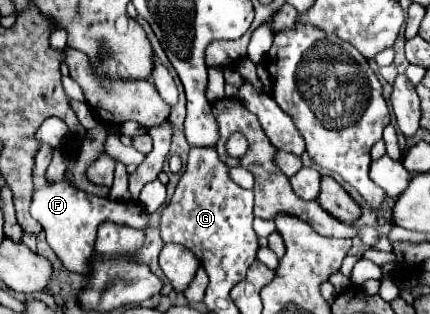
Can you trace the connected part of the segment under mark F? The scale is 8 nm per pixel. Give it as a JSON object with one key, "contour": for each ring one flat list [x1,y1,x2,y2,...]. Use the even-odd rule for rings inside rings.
{"contour":[[43,182,31,202,31,216,43,226,43,232,47,236,47,244,51,250,57,254,61,264,69,272,77,272,83,276,91,274,91,262,95,254,95,238,97,238,97,228,103,222,113,222,113,224,123,224,141,232,147,232,149,228,149,218,143,206,135,200,109,200,109,198,99,198,93,194,85,194,83,190,77,190,69,182]]}

